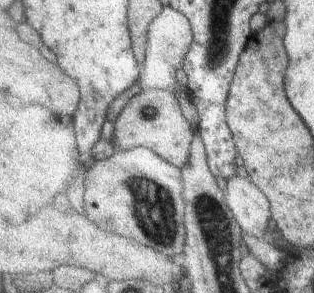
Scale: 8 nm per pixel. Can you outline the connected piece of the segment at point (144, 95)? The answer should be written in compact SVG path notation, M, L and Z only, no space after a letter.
M158 84L149 89L140 90L125 105L115 123L115 138L118 150L148 147L168 163L182 170L191 159L191 148L196 129L183 113L180 101L172 90Z

